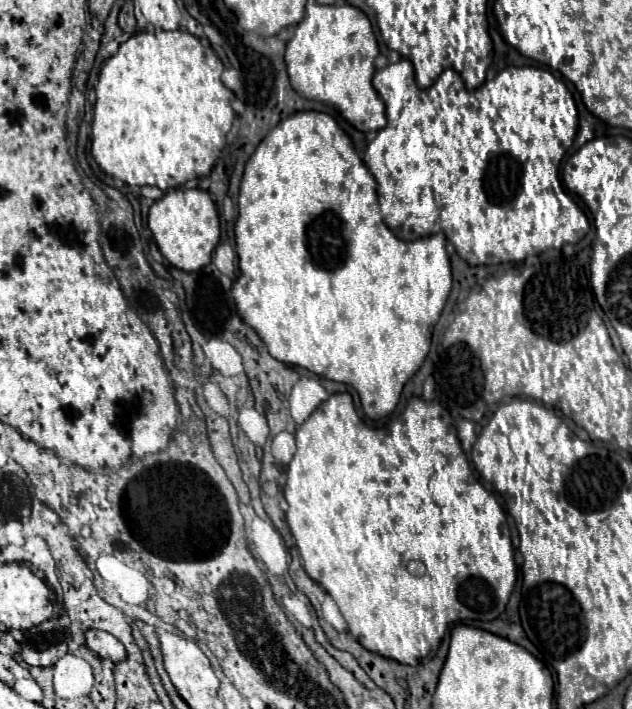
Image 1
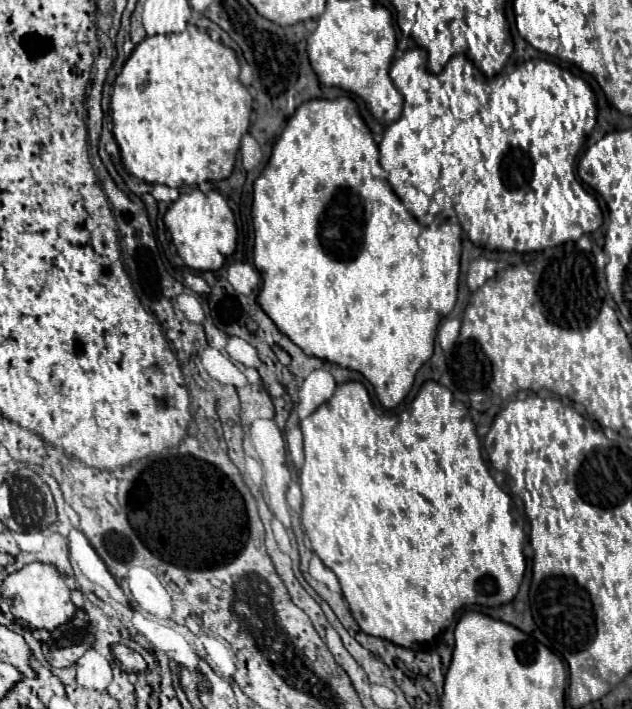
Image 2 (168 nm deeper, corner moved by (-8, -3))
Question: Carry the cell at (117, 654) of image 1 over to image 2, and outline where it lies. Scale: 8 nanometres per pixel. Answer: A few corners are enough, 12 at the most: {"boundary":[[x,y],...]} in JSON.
{"boundary":[[112,645],[114,657],[126,671],[148,669],[142,655],[126,645]]}

